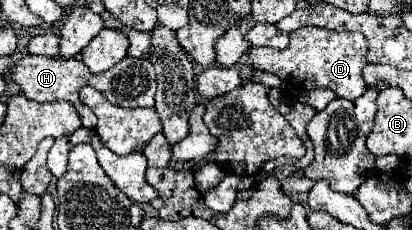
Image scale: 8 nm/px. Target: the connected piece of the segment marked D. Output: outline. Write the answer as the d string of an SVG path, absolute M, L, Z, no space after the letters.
M301 28L289 34L291 42L285 50L273 48L251 48L249 64L263 72L271 72L279 76L285 84L293 86L297 92L309 92L317 88L329 88L339 98L355 100L363 96L367 84L363 80L365 52L369 50L365 44L365 36L361 32L333 32L325 28Z

